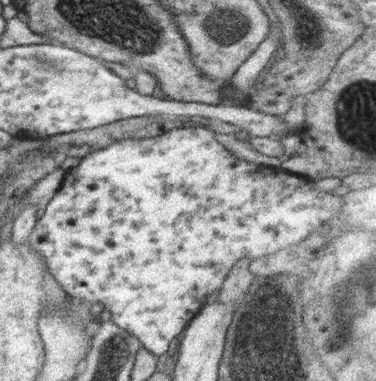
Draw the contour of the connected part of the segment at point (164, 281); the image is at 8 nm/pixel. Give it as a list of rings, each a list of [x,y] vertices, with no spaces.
[[[179,124],[178,128],[174,128],[161,133],[161,135],[151,137],[151,139],[141,137],[135,137],[135,139],[123,139],[123,141],[117,141],[117,143],[112,143],[107,147],[101,148],[101,150],[94,151],[89,155],[86,155],[80,159],[81,162],[76,167],[73,167],[66,172],[62,185],[53,196],[53,199],[51,199],[47,204],[41,218],[36,221],[34,230],[31,232],[31,236],[29,237],[31,248],[33,248],[33,251],[37,252],[37,254],[43,258],[45,265],[47,265],[47,270],[49,271],[49,274],[51,274],[51,278],[55,279],[55,282],[65,290],[68,295],[77,297],[77,300],[81,300],[81,302],[85,302],[85,304],[90,306],[95,305],[95,303],[101,303],[105,310],[111,312],[112,320],[115,325],[118,325],[125,331],[132,333],[142,343],[143,348],[148,349],[156,356],[163,355],[163,353],[169,349],[171,341],[173,341],[173,339],[175,339],[175,337],[177,337],[177,335],[179,335],[179,333],[189,325],[191,320],[195,318],[195,315],[199,314],[200,311],[204,309],[207,297],[209,297],[209,295],[213,295],[215,291],[221,290],[223,282],[225,282],[227,276],[230,275],[231,268],[233,268],[242,258],[249,260],[257,259],[257,257],[259,257],[259,259],[261,259],[261,257],[265,257],[265,255],[273,255],[273,253],[277,253],[277,251],[281,251],[281,249],[287,249],[289,245],[297,245],[297,243],[301,243],[301,241],[303,241],[303,239],[307,239],[315,229],[320,229],[324,223],[329,222],[334,218],[341,208],[340,199],[337,196],[333,196],[331,192],[319,192],[319,190],[315,190],[315,188],[313,188],[313,183],[309,180],[303,179],[298,175],[296,175],[296,177],[291,177],[290,172],[268,167],[261,163],[255,164],[253,162],[241,160],[238,158],[237,154],[227,150],[223,144],[215,140],[215,136],[216,133],[209,127],[205,127],[203,125]]]

